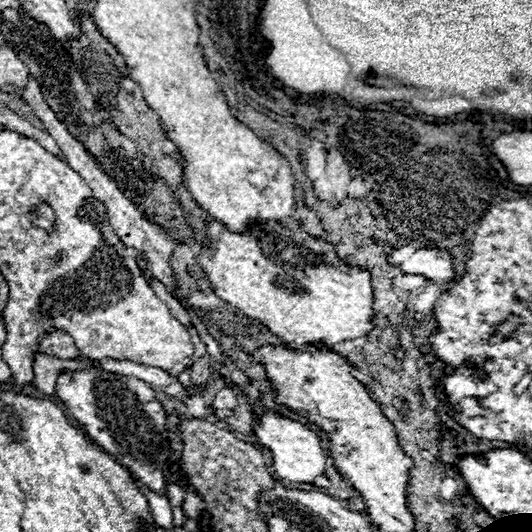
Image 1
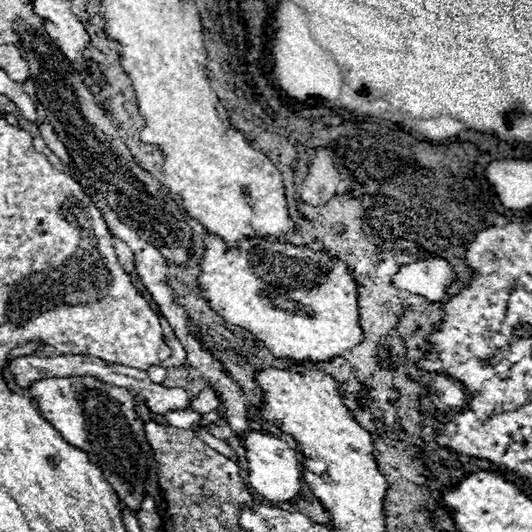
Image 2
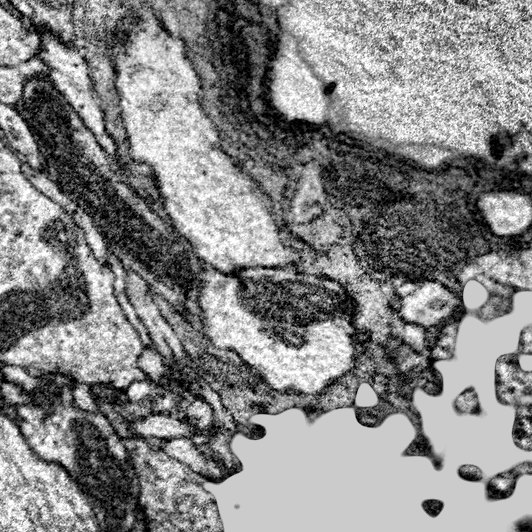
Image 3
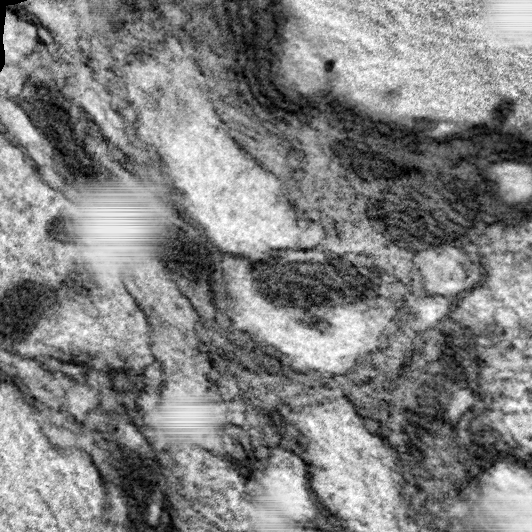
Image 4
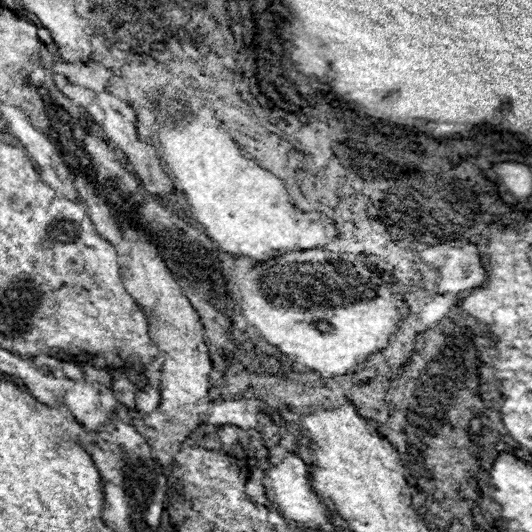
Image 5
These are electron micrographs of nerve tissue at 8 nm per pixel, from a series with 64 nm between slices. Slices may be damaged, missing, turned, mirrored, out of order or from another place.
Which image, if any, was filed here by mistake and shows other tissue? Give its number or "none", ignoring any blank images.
none

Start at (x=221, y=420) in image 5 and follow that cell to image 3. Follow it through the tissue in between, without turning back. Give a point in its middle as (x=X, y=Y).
(x=159, y=426)

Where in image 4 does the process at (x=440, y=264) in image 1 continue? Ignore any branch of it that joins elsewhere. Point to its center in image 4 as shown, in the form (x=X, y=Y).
(x=447, y=272)

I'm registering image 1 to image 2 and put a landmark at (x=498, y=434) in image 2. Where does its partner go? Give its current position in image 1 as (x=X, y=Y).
(x=526, y=409)

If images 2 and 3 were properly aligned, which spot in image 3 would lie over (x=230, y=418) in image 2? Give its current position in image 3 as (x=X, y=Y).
(x=211, y=443)

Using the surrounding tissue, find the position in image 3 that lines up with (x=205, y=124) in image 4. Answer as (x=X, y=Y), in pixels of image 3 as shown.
(x=203, y=140)

